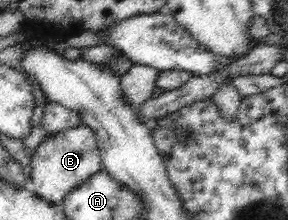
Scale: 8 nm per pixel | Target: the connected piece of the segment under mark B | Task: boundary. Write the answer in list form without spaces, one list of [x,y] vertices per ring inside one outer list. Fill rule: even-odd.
[[[77,125],[57,134],[46,137],[45,141],[36,148],[36,153],[29,166],[33,168],[29,187],[33,192],[47,199],[50,204],[62,204],[63,198],[69,191],[81,186],[89,176],[102,169],[97,141],[93,132],[86,126]]]

